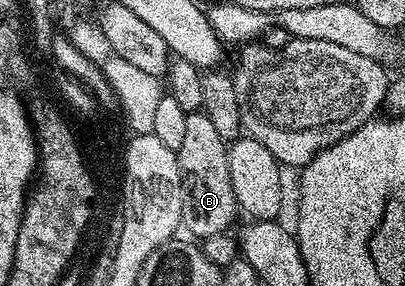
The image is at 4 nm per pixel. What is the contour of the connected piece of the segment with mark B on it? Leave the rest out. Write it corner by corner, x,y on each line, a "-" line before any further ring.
200,110
189,112
185,118
185,139
177,153
179,157
179,168
183,171
183,222
182,227
188,228
195,238
221,234
230,229
230,224
237,217
237,205
233,194
233,182
229,182
229,158
227,157
228,141
217,134
213,122

